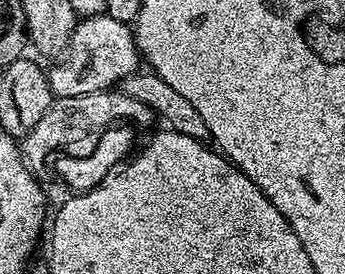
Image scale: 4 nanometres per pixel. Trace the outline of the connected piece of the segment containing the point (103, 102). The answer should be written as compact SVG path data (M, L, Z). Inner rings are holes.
M116 89L87 92L87 96L54 98L51 108L47 108L43 115L43 120L39 120L39 124L35 124L35 128L31 128L31 132L27 132L24 138L20 139L21 156L34 175L41 176L45 165L48 167L58 152L68 151L68 146L92 143L94 139L103 136L106 129L118 123L129 123L140 128L148 124L149 118L151 111Z

